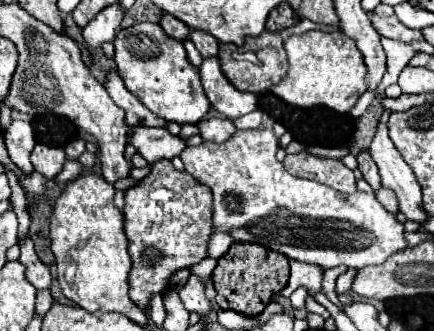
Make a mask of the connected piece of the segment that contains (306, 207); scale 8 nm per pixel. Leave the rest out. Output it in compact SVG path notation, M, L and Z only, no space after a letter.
M247 129L247 131L235 131L225 143L211 143L211 141L205 141L197 147L187 147L181 151L181 161L185 165L185 171L189 175L193 175L195 179L199 179L201 183L205 183L207 187L211 187L213 191L213 231L217 233L229 233L233 237L233 241L237 243L259 243L271 251L277 251L289 259L295 259L295 261L301 261L301 263L311 263L311 265L319 265L323 269L329 269L329 267L337 267L337 265L345 265L345 267L353 267L353 269L361 269L365 265L381 265L389 255L393 255L395 251L401 251L407 247L405 239L403 239L403 225L395 219L393 213L389 213L377 199L375 199L375 193L361 193L361 191L355 191L355 193L339 193L339 191L333 191L331 187L327 185L321 185L317 181L309 181L309 179L301 179L301 177L293 177L281 161L277 161L275 157L275 149L277 149L277 137L271 129Z

